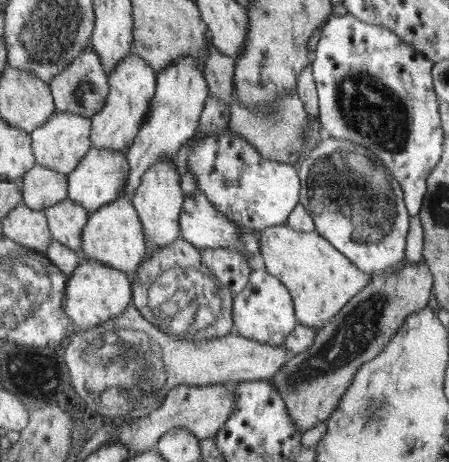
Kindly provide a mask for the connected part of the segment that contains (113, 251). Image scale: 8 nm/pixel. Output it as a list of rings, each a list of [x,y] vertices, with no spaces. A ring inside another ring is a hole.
[[[121,196],[91,213],[84,228],[83,248],[80,253],[82,258],[101,261],[111,268],[134,275],[139,265],[148,257],[148,252],[144,224],[130,198]]]

